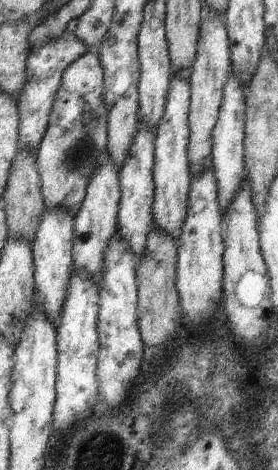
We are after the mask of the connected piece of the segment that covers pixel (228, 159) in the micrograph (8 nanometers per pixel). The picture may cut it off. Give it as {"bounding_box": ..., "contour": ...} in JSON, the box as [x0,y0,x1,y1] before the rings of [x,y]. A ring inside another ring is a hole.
{"bounding_box":[209,73,245,211],"contour":[[[231,73],[228,74],[225,85],[222,89],[222,98],[218,107],[218,114],[215,125],[211,130],[211,151],[209,167],[215,178],[217,199],[219,207],[225,211],[226,207],[238,192],[240,182],[245,180],[244,175],[244,95],[243,86],[238,78]]]}

